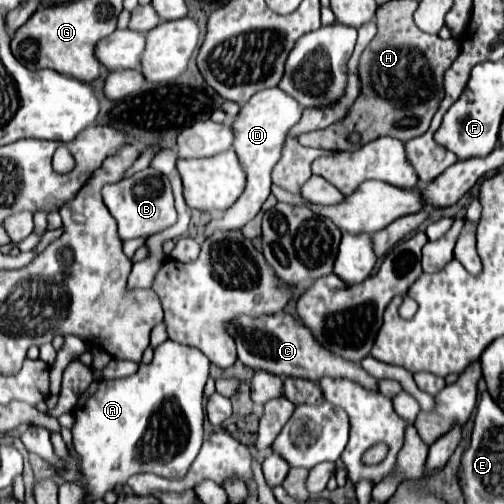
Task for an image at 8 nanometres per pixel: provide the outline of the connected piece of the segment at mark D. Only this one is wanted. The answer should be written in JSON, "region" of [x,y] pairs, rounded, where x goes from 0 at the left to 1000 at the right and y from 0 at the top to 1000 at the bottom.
{"region":[[[556,175],[516,179],[476,214],[468,238],[460,242],[460,258],[464,258],[460,290],[468,298],[476,329],[488,341],[488,373],[484,373],[480,389],[472,393],[472,401],[464,401],[464,409],[456,409],[440,433],[417,437],[409,444],[405,468],[421,468],[429,456],[476,456],[484,444],[492,444],[516,421],[524,397],[536,389],[540,329],[552,321],[563,274],[595,226],[599,226],[599,214],[591,210],[591,202],[583,202],[583,194],[575,194]]]}

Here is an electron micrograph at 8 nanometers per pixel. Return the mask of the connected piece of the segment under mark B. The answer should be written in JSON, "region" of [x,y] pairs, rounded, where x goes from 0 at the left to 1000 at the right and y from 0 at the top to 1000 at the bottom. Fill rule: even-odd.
{"region":[[[306,333],[278,337],[278,341],[262,345],[258,353],[246,353],[230,365],[206,369],[202,393],[206,393],[206,405],[214,409],[218,425],[234,440],[238,476],[310,464],[310,460],[333,452],[333,448],[341,448],[353,433],[349,413],[345,413],[345,385],[341,385],[337,349],[325,349]],[[298,353],[302,353],[302,373],[298,373]]]}

